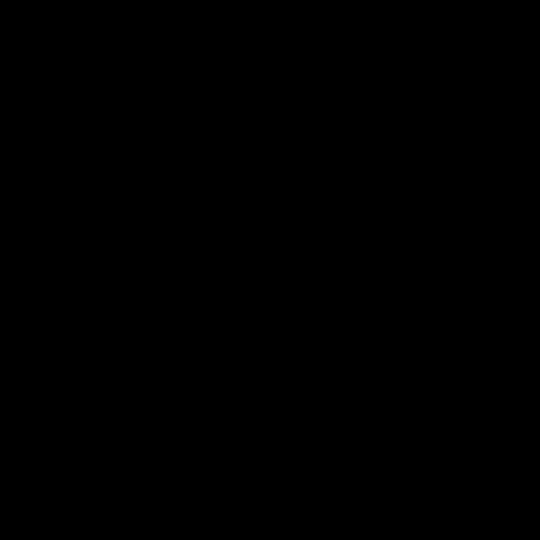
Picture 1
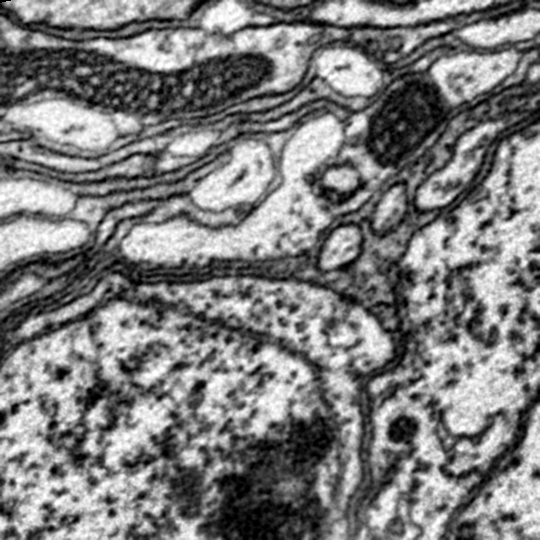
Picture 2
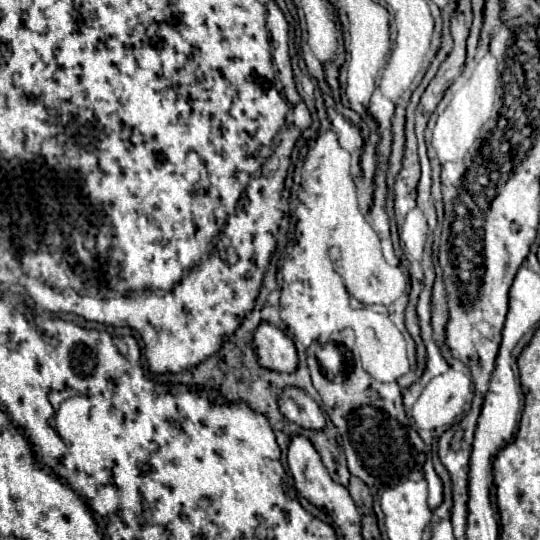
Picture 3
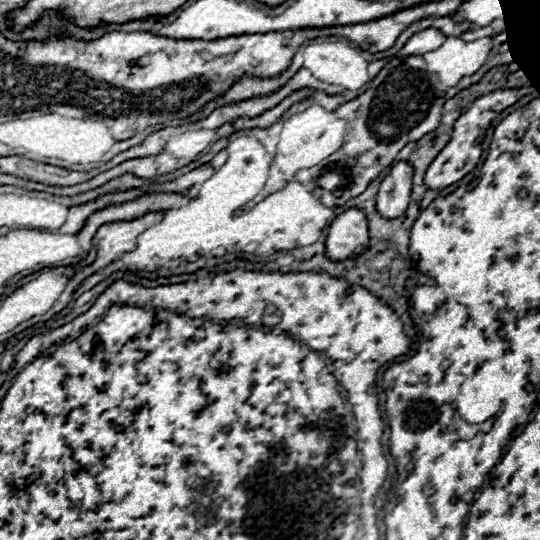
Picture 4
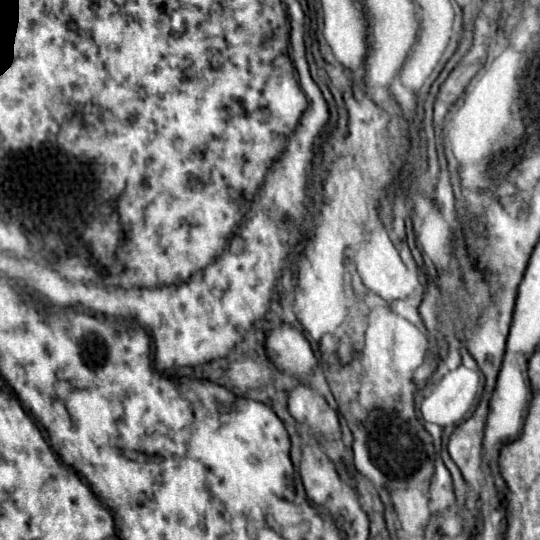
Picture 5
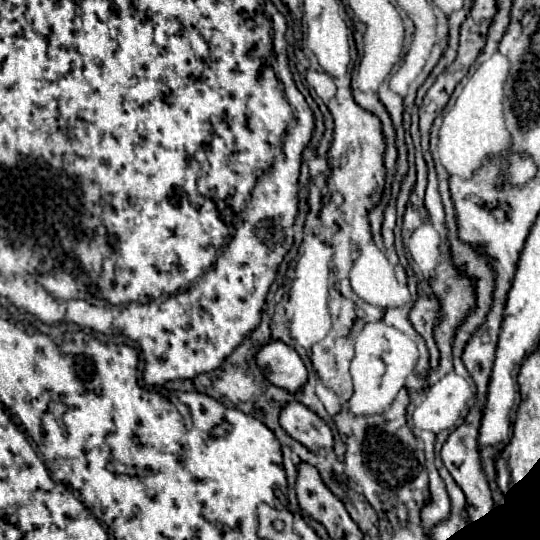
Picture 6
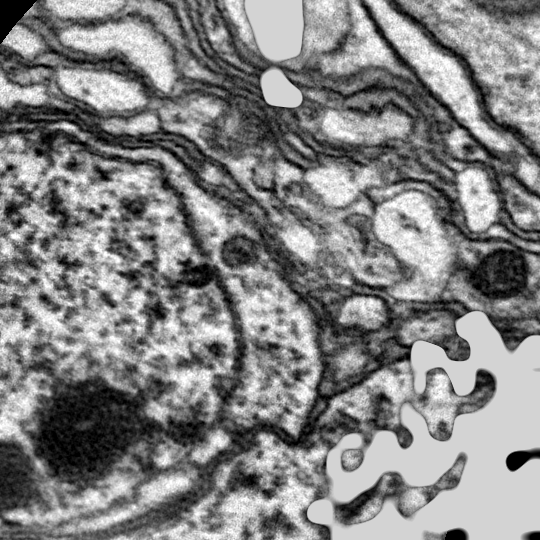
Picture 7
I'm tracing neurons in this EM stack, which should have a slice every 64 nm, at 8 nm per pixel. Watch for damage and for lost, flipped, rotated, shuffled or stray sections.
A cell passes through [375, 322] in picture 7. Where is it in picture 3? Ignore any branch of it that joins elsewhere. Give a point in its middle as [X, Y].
[277, 352]

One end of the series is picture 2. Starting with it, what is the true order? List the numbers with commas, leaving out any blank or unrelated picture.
2, 3, 4, 5, 6, 7

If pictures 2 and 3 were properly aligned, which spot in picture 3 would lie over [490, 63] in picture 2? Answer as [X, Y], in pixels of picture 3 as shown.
[412, 536]

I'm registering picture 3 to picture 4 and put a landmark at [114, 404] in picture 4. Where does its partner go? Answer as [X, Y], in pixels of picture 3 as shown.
[196, 78]

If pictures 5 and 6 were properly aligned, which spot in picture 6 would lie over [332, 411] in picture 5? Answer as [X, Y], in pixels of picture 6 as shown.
[323, 420]

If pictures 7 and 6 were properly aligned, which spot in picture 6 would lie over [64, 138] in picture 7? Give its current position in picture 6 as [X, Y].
[267, 25]

